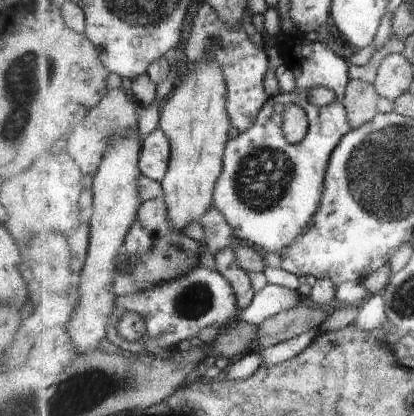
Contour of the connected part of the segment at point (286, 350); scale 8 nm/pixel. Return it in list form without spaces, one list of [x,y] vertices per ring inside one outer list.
[[[313,329],[290,341],[262,349],[260,365],[280,365],[282,362],[288,362],[290,358],[300,356],[304,350],[308,350],[312,346],[320,332],[321,330]]]

